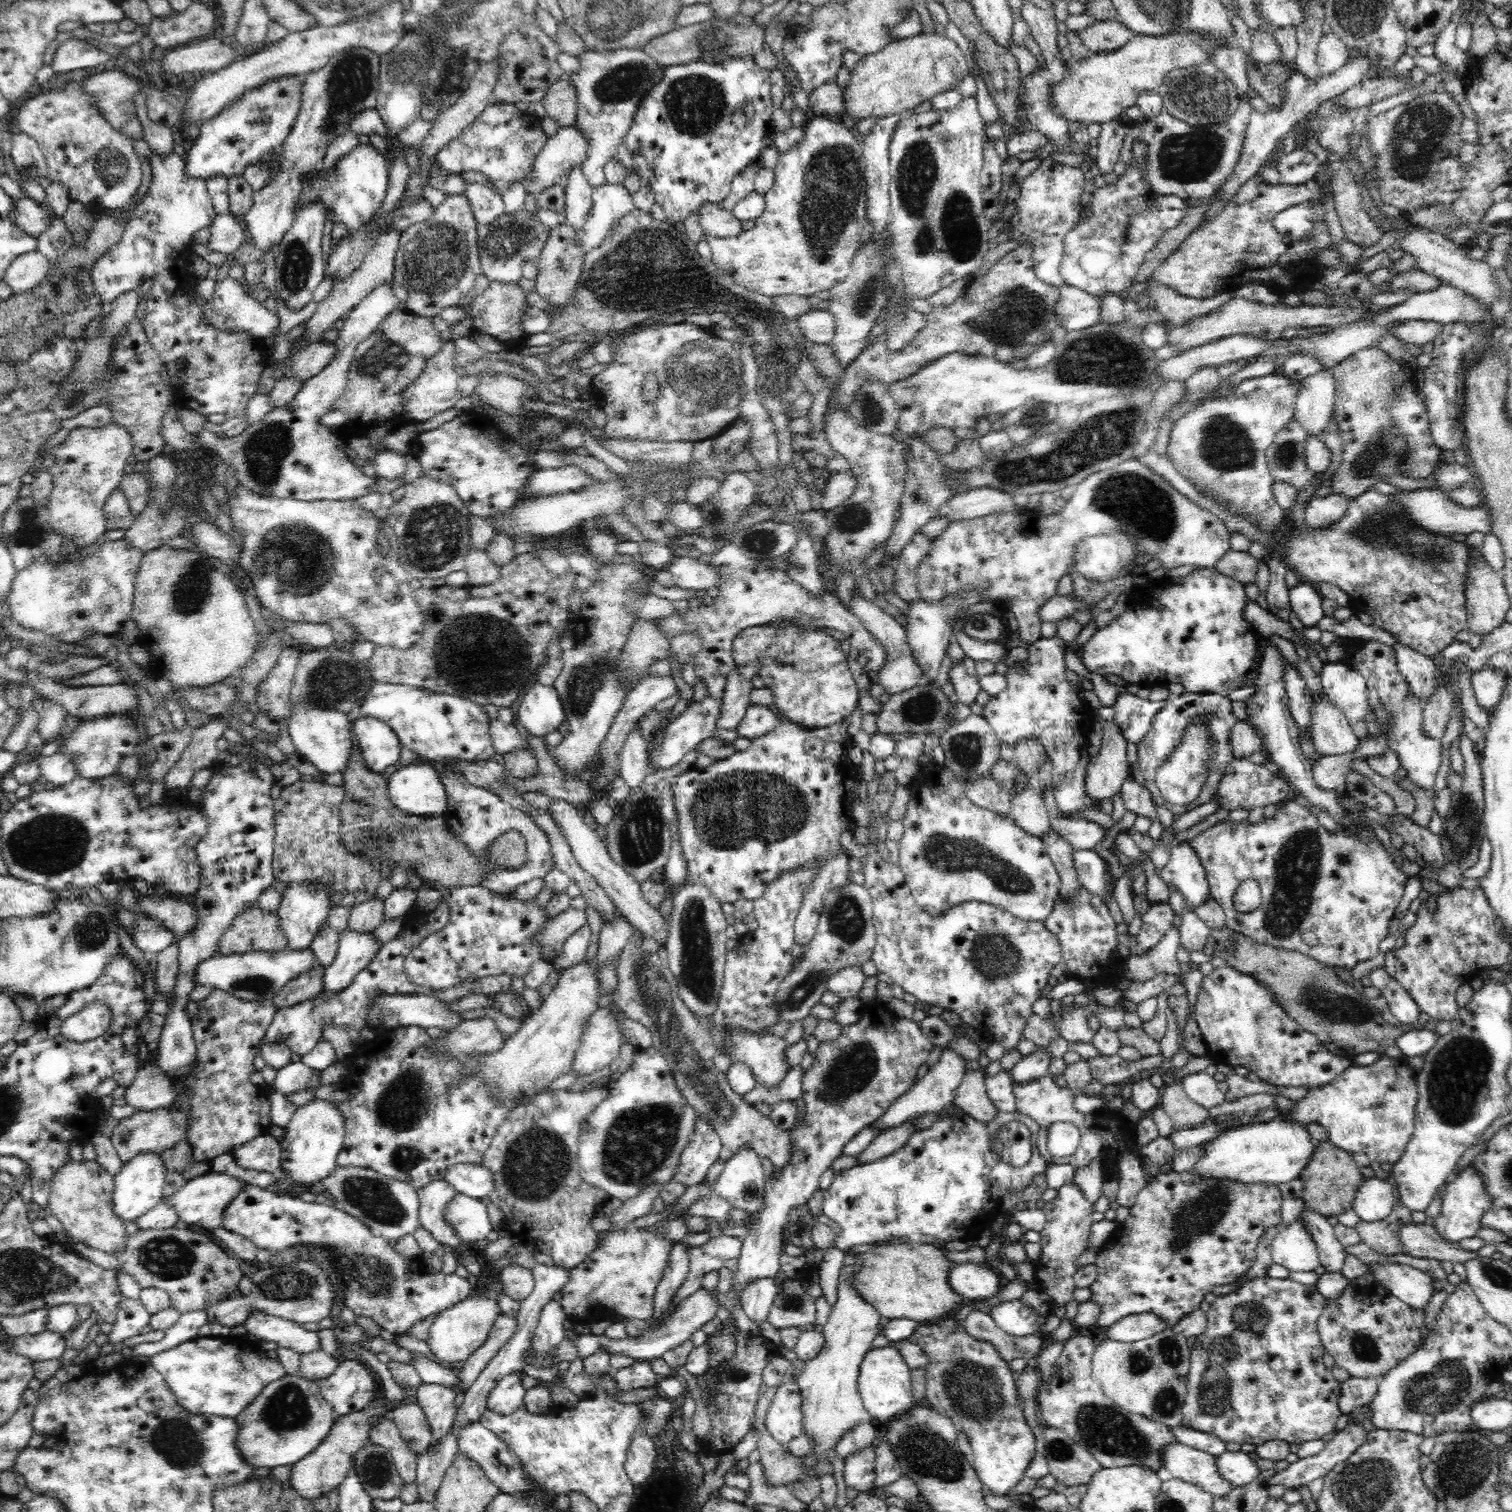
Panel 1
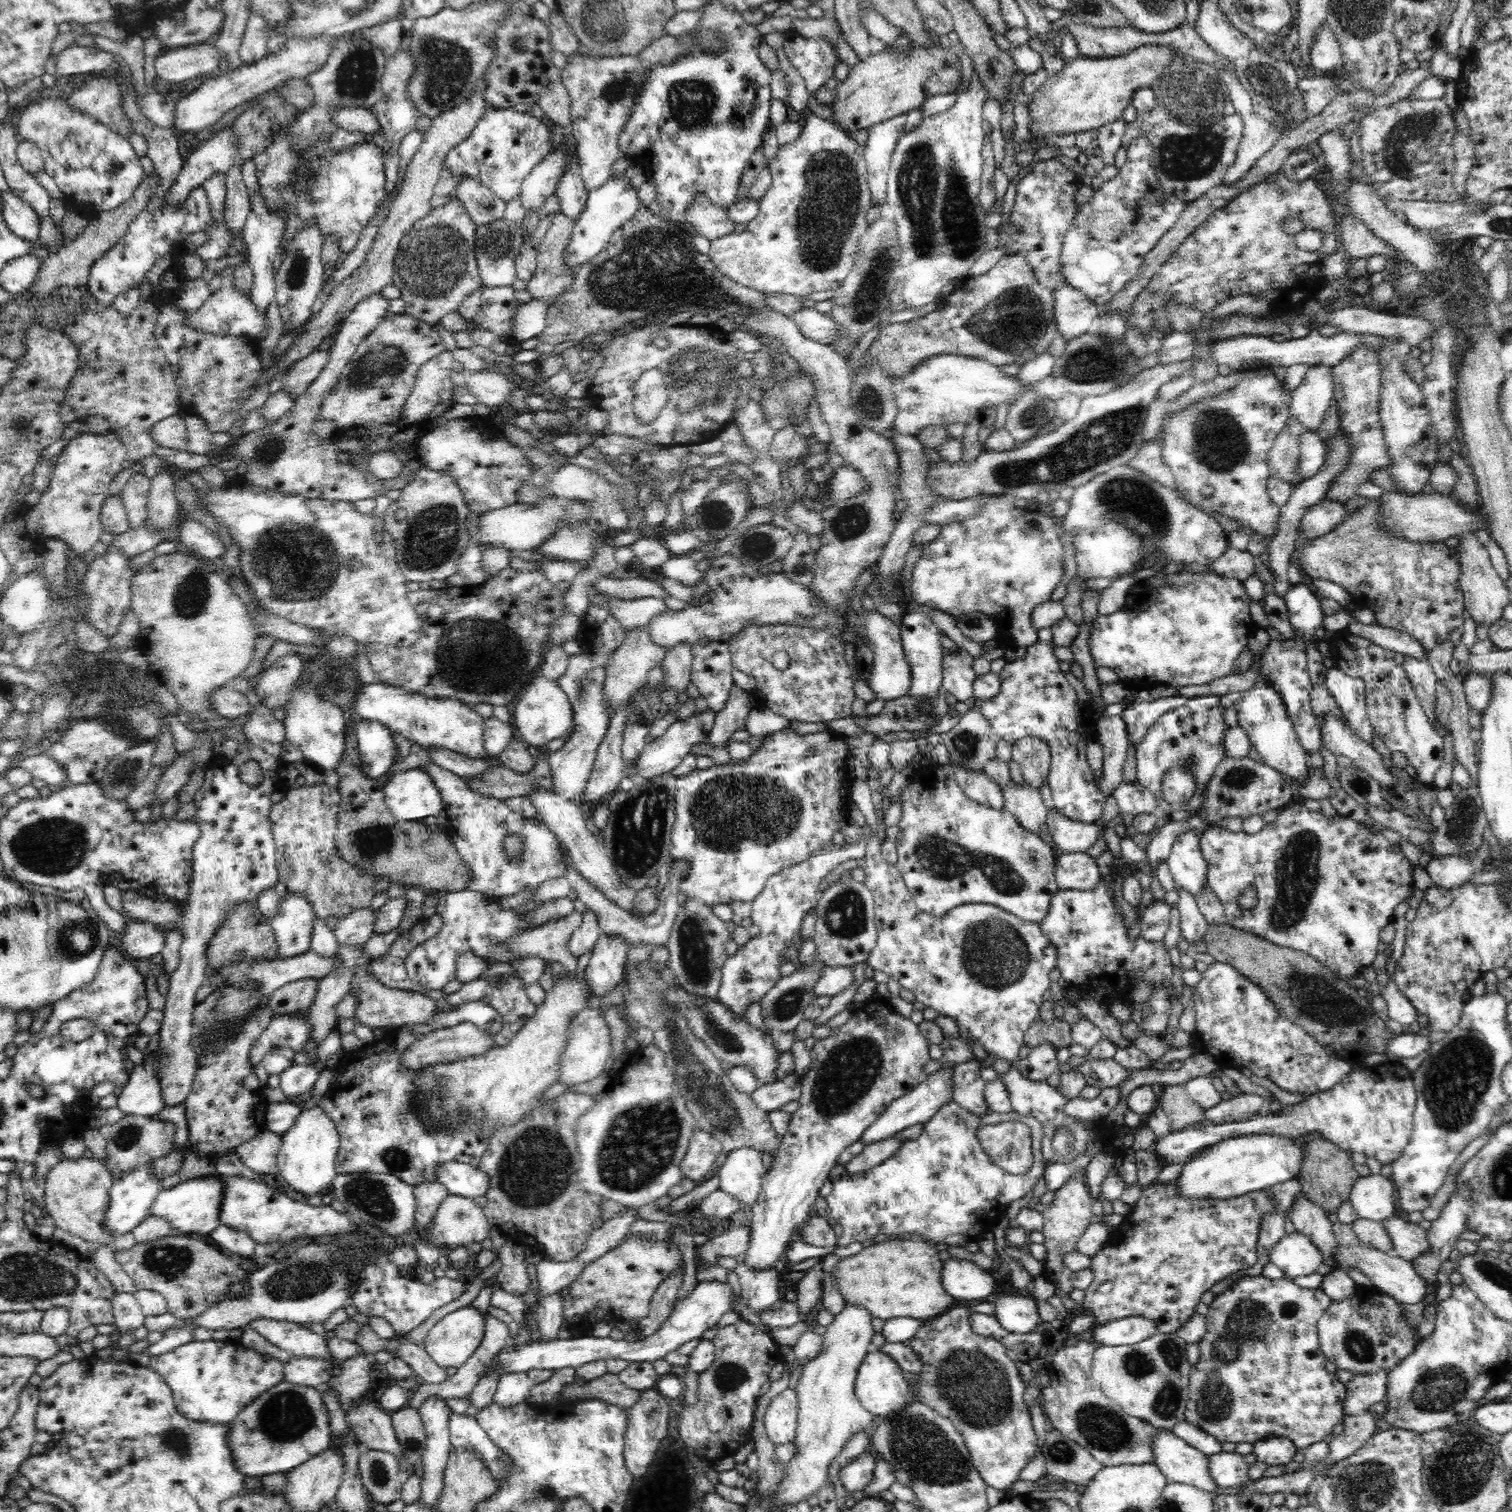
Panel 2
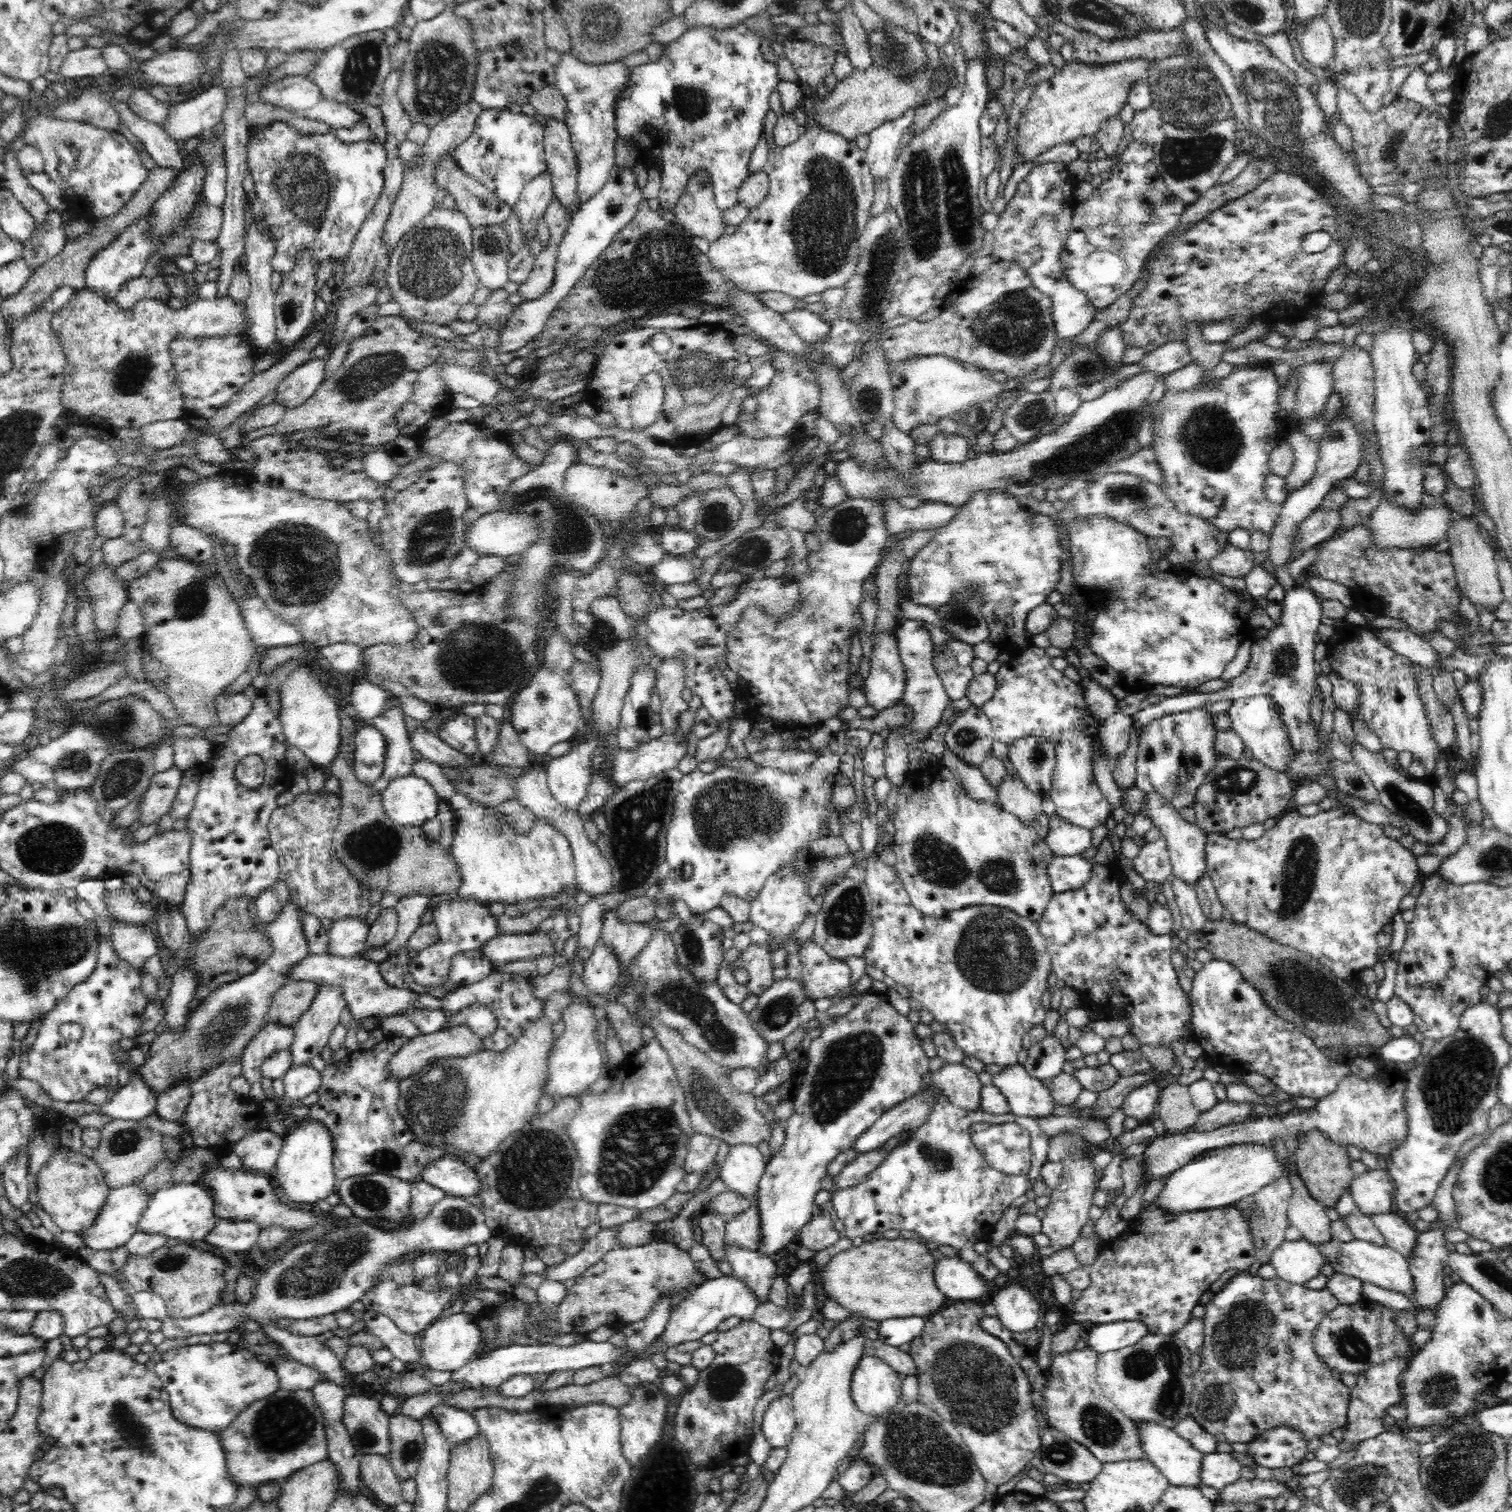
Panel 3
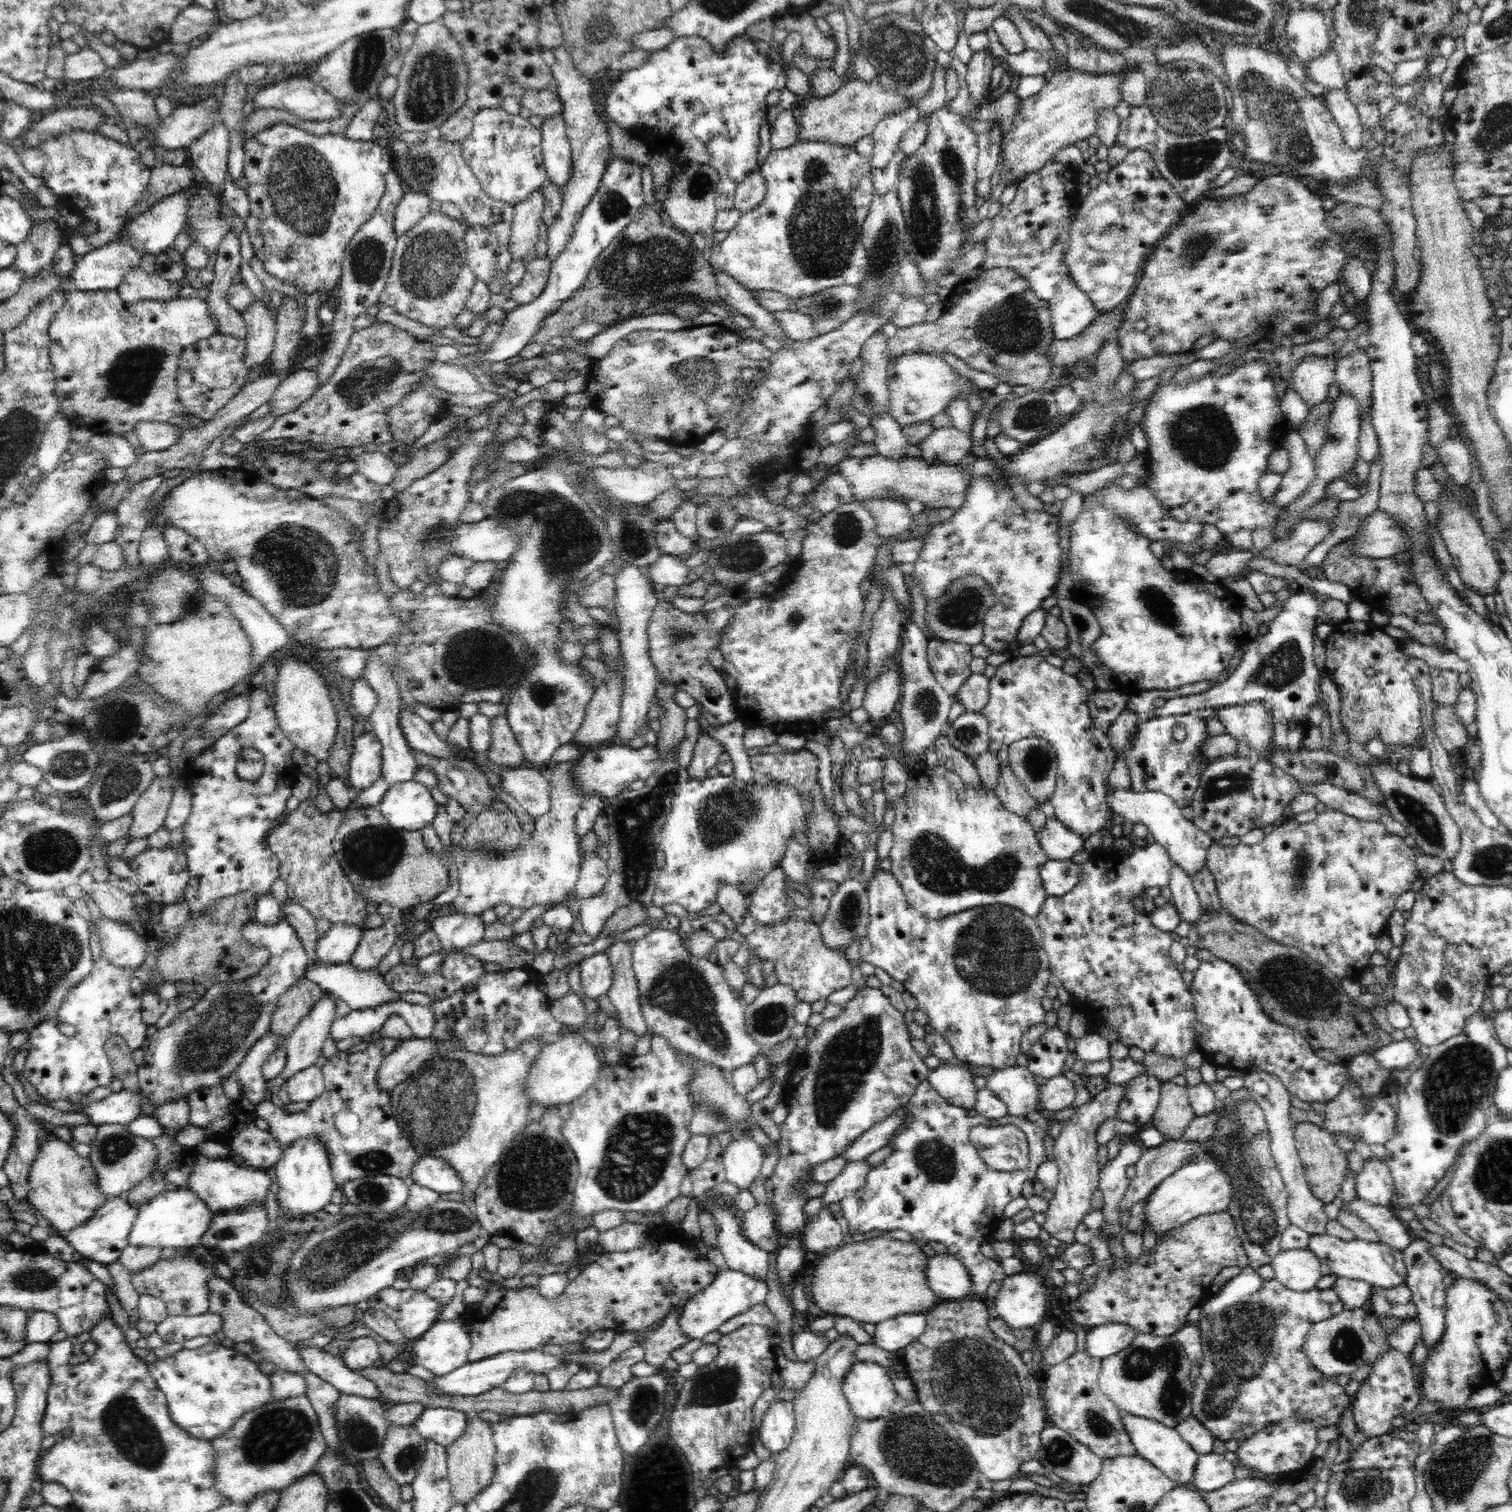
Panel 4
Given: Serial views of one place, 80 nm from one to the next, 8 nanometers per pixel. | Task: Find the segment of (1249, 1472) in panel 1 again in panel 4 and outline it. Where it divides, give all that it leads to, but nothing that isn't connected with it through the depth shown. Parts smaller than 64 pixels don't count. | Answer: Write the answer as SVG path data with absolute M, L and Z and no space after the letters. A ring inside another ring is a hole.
M1222 1454L1199 1455L1193 1480L1199 1493L1214 1492L1235 1480L1236 1462L1229 1462Z

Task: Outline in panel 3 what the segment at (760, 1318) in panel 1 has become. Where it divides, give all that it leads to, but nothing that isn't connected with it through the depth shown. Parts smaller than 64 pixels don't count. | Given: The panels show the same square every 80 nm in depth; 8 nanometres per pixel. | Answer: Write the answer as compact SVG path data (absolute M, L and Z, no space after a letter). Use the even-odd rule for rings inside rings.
M737 1244L726 1246L726 1260L733 1268L733 1274L755 1292L757 1301L768 1302L770 1286L779 1271L775 1258L760 1254L756 1250L740 1248Z

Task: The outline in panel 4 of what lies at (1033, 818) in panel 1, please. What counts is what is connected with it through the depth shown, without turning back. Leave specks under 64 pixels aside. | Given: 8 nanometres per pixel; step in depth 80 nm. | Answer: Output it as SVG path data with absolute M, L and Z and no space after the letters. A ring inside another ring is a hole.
M1000 766L1000 776L997 781L995 791L1006 810L1026 817L1032 808L1039 808L1038 801L1034 797L1028 796L1026 787L1022 785L1010 766Z

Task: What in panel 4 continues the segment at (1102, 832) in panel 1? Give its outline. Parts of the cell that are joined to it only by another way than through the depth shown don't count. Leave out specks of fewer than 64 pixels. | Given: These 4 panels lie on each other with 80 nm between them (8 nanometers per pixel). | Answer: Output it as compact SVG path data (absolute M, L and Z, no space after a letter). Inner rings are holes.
M1056 816L1047 817L1046 826L1042 830L1036 830L1036 837L1052 860L1071 859L1084 849L1084 839L1062 824Z

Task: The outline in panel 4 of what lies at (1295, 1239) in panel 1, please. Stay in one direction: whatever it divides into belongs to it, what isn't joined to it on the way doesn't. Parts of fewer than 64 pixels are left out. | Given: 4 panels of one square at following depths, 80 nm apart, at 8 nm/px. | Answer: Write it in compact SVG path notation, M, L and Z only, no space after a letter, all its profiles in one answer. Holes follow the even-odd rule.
M1306 1248L1282 1249L1272 1257L1271 1267L1275 1278L1296 1292L1306 1292L1316 1286L1320 1273L1320 1259Z

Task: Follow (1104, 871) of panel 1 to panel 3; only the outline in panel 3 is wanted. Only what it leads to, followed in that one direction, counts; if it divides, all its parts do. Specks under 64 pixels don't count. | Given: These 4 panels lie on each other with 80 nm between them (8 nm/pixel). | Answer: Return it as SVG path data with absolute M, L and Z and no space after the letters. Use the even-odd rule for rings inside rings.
M1081 854L1054 855L1048 864L1048 879L1055 894L1082 888L1084 884L1088 884L1091 876L1092 863Z

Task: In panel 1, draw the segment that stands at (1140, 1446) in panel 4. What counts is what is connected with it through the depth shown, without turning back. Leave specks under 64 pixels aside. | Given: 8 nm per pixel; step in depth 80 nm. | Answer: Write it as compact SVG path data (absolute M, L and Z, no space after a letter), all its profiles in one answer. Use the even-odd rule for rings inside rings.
M1175 1440L1161 1453L1162 1468L1177 1480L1182 1480L1203 1489L1212 1497L1227 1496L1233 1485L1218 1472L1216 1457L1206 1452L1185 1446Z

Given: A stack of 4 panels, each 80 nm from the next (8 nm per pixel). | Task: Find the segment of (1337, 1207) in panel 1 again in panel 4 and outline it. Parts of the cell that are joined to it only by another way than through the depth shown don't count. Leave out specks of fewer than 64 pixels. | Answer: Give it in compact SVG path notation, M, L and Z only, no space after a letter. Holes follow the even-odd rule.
M1303 1121L1296 1124L1294 1138L1297 1153L1313 1195L1325 1204L1337 1201L1342 1182L1349 1170L1346 1151L1336 1145L1334 1137L1327 1130L1311 1122Z

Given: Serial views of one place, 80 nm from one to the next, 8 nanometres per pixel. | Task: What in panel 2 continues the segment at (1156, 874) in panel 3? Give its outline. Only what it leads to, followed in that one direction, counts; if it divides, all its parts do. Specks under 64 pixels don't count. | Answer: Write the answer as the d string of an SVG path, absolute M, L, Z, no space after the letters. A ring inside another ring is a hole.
M1202 811L1196 812L1193 816L1190 816L1187 820L1182 821L1167 821L1167 823L1160 827L1160 830L1156 830L1152 835L1152 840L1147 843L1146 857L1152 865L1152 872L1155 872L1160 860L1167 860L1169 857L1172 844L1174 840L1186 832L1186 830L1200 830L1205 825L1204 817L1202 817Z

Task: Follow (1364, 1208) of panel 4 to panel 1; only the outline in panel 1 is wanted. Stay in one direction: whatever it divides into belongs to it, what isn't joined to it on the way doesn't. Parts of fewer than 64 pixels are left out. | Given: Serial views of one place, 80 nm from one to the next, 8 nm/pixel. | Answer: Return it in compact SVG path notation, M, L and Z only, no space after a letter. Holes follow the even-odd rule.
M1412 1223L1400 1226L1398 1230L1400 1243L1402 1243L1403 1254L1416 1256L1416 1258L1434 1258L1442 1262L1461 1262L1464 1263L1470 1258L1476 1258L1476 1251L1464 1250L1460 1244L1448 1241L1440 1237L1440 1232L1436 1231L1434 1225L1425 1223Z

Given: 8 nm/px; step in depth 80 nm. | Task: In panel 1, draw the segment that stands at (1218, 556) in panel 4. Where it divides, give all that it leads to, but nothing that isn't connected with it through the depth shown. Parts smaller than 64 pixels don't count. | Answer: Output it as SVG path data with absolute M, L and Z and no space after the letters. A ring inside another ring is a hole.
M1230 549L1216 562L1215 568L1220 573L1246 586L1256 583L1258 559L1249 552L1238 552Z

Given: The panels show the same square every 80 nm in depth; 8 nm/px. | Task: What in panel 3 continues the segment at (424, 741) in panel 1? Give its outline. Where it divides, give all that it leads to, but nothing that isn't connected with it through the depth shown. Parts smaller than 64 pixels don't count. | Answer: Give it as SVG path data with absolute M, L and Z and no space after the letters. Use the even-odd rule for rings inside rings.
M359 677L356 679L356 682L354 682L354 686L352 686L352 694L350 694L350 698L348 698L348 702L350 702L350 708L352 708L352 712L354 712L354 716L356 717L356 719L372 719L374 718L374 716L380 716L380 714L384 714L384 710L386 710L386 708L388 708L388 704L390 704L390 702L393 702L393 701L398 701L397 699L396 700L392 700L392 695L390 695L390 691L384 691L384 689L380 688L378 685L370 682L370 681L367 681L366 678L363 678L363 677ZM454 708L456 712L446 719L446 723L436 732L436 737L465 755L476 754L478 744L475 718L464 714L460 708Z

